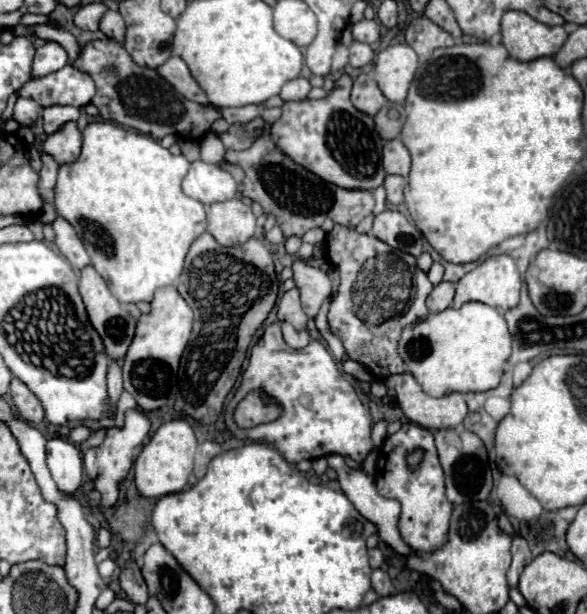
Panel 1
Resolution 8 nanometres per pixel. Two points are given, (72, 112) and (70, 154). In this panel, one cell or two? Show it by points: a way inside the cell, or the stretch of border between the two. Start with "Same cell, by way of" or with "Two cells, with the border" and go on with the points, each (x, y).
Two cells, with the border (47, 136), (59, 132), (59, 130), (69, 122), (76, 122)

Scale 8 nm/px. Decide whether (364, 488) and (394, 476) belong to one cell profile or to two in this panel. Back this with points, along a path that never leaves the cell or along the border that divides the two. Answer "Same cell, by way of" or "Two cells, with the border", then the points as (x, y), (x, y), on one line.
Two cells, with the border (373, 477), (378, 493), (382, 497), (392, 498), (401, 503), (400, 533), (402, 534), (402, 539), (413, 549), (414, 553)

